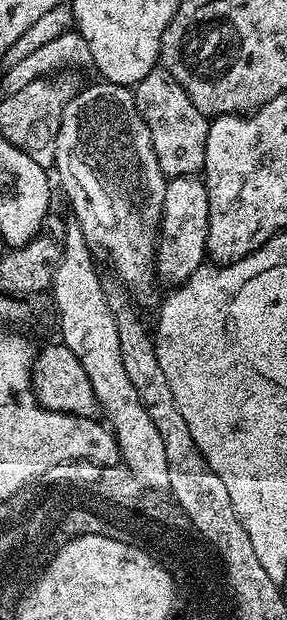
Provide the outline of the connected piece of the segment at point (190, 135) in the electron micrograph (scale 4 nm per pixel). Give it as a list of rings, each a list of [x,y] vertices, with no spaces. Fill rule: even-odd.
[[[164,69],[150,71],[148,77],[136,84],[133,93],[134,103],[148,125],[152,149],[156,153],[156,161],[160,161],[162,174],[170,179],[181,175],[198,175],[204,165],[204,149],[210,128],[207,116],[192,105],[188,93],[184,93],[181,85]]]

